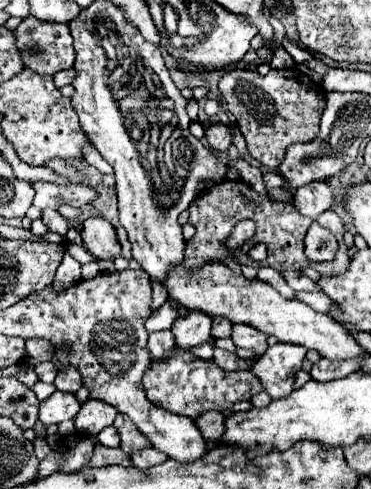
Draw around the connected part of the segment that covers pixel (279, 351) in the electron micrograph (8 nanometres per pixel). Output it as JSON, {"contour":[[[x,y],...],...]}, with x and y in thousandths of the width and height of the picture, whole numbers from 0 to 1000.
{"contour":[[[744,701],[674,755],[701,771],[717,804],[739,816],[776,812],[792,796],[792,767],[814,755],[825,714],[782,701]]]}

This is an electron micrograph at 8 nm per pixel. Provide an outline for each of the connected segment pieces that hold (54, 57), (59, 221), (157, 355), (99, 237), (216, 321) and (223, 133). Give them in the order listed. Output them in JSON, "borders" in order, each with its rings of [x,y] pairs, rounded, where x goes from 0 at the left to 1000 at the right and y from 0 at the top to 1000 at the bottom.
{"borders":[[[[75,35],[43,55],[43,76],[65,133],[108,153],[146,153],[199,133],[205,108],[178,47],[129,47]]],[[[119,427],[119,431],[113,431],[113,452],[124,456],[124,464],[129,464],[135,472],[151,472],[151,476],[162,476],[162,481],[178,481],[178,472],[183,472],[178,448],[173,448],[156,431],[146,431],[146,427]]],[[[426,677],[426,681],[404,681],[399,693],[399,714],[410,722],[410,738],[426,738],[437,730],[447,730],[447,722],[469,710],[469,689],[458,677]]],[[[275,444],[232,448],[221,456],[221,493],[259,530],[313,530],[323,521],[313,472],[302,456]]],[[[577,648],[571,652],[571,689],[620,689],[625,661],[609,648]]],[[[566,252],[555,260],[555,288],[571,305],[604,309],[620,292],[625,292],[625,276],[620,276],[620,260],[604,252]]]]}

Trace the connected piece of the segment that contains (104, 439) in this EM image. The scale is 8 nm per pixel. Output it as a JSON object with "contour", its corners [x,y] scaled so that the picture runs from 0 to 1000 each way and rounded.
{"contour":[[[286,873],[264,885],[264,898],[275,910],[286,914],[318,914],[323,910],[323,894],[318,894],[318,881],[307,873]]]}

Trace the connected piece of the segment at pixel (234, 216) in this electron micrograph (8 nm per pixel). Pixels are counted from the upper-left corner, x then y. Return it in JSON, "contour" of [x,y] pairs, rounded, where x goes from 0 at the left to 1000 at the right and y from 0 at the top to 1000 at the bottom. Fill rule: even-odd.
{"contour":[[[598,370],[598,374],[582,374],[571,382],[550,387],[512,415],[507,431],[512,431],[512,460],[523,460],[523,468],[528,468],[528,481],[512,493],[501,493],[501,509],[496,509],[496,546],[507,558],[528,558],[555,538],[588,538],[588,534],[604,538],[615,530],[636,530],[636,534],[647,534],[647,542],[668,542],[685,550],[733,546],[744,554],[765,554],[765,550],[814,554],[814,550],[841,546],[863,562],[916,562],[943,546],[938,505],[922,489],[933,476],[933,464],[927,464],[927,452],[900,431],[868,436],[857,444],[857,456],[906,481],[916,509],[895,534],[868,534],[868,538],[846,538],[819,521],[819,485],[825,485],[825,472],[841,452],[830,444],[814,444],[809,436],[771,436],[771,415],[733,411],[722,399],[690,395],[663,370]],[[658,448],[679,448],[690,456],[690,476],[685,476],[685,485],[658,493],[647,505],[620,513],[609,505],[609,489],[620,485],[636,456],[647,456]],[[690,497],[717,497],[717,505],[722,505],[722,526],[712,538],[679,534],[668,526],[668,513]]]}

